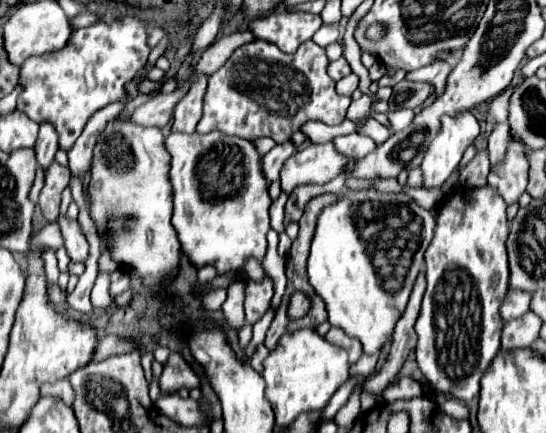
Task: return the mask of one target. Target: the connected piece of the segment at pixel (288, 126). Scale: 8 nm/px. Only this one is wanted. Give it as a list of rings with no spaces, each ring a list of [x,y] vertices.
[[[254,40],[234,50],[234,54],[216,70],[208,80],[208,90],[204,98],[204,116],[198,122],[198,132],[224,132],[230,136],[240,136],[254,142],[260,136],[268,136],[274,142],[286,142],[292,132],[296,132],[296,116],[312,116],[310,120],[320,120],[324,124],[340,124],[346,118],[348,98],[336,94],[334,80],[328,76],[328,58],[326,50],[312,40],[304,42],[296,54],[284,54],[266,40]]]

